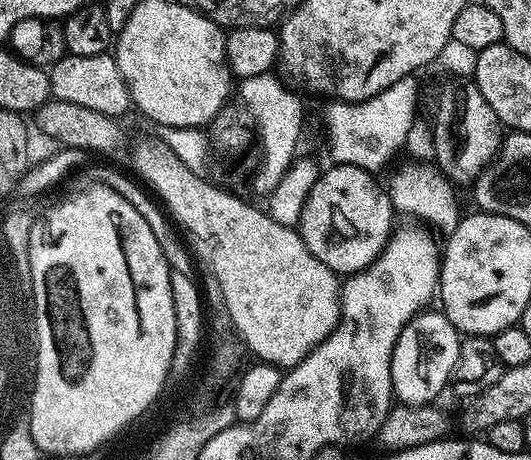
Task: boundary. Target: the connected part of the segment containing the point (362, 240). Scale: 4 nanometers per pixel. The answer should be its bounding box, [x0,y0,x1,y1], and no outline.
[300,164,396,276]

